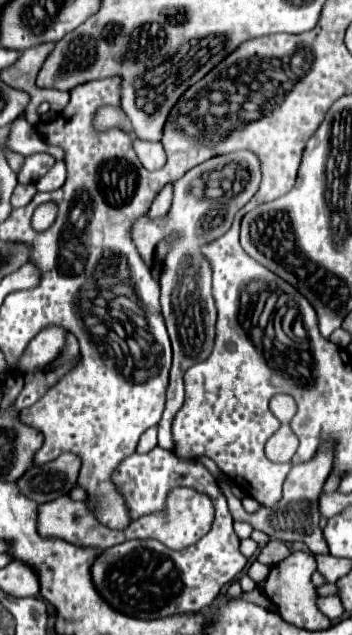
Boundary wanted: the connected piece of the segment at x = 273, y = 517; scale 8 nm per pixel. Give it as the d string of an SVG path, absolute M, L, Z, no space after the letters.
M326 445L320 449L320 453L316 455L316 459L310 459L308 463L302 465L294 465L284 481L284 489L282 489L282 499L280 503L276 503L274 507L260 507L256 513L246 513L242 509L242 505L238 501L228 501L230 511L234 515L236 521L246 521L250 523L254 529L264 531L266 535L280 539L280 541L302 541L308 545L308 549L318 555L318 553L328 553L328 545L326 539L322 535L320 529L320 511L318 511L318 499L322 495L322 485L328 479L332 469L332 447Z

